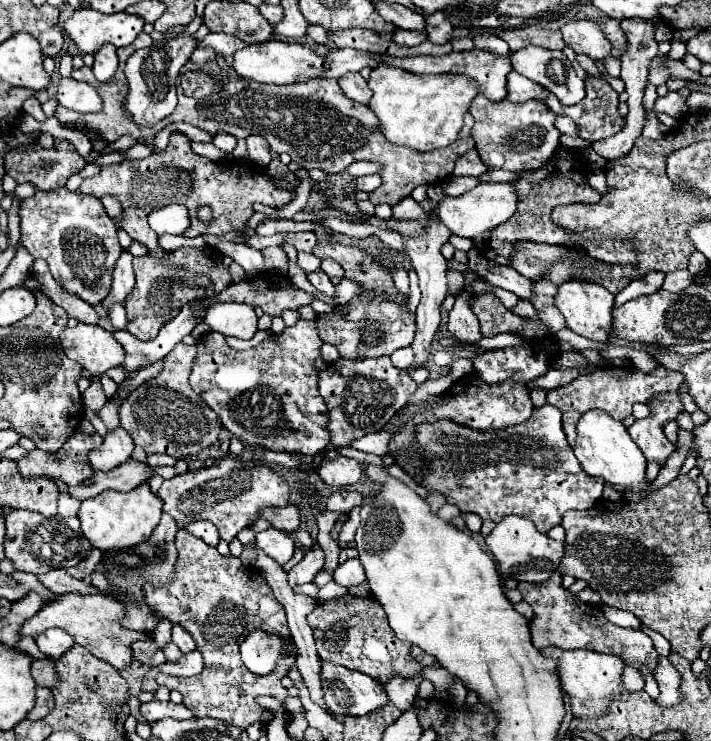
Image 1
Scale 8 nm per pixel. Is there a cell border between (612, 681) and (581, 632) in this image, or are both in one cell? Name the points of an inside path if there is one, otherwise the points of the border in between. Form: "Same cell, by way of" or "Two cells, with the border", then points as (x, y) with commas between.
Two cells, with the border (540, 649), (553, 646), (562, 650), (593, 650), (602, 654), (621, 656), (623, 661)

